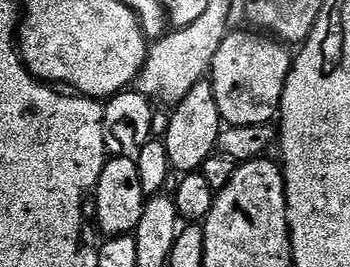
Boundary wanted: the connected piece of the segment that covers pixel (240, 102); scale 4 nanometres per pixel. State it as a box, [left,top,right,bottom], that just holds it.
[210,30,292,127]

